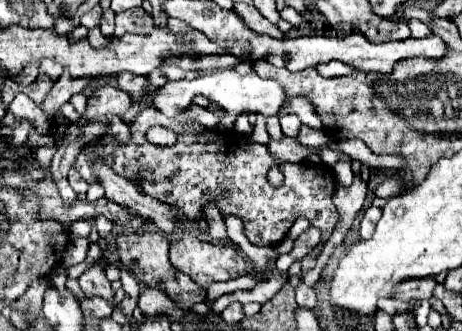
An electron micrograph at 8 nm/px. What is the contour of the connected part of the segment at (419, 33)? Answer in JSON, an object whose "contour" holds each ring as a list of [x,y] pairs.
{"contour":[[[411,19],[411,21],[407,21],[407,25],[409,25],[409,31],[411,31],[411,37],[427,37],[427,35],[431,35],[431,29],[425,23],[421,23],[419,19]]]}

